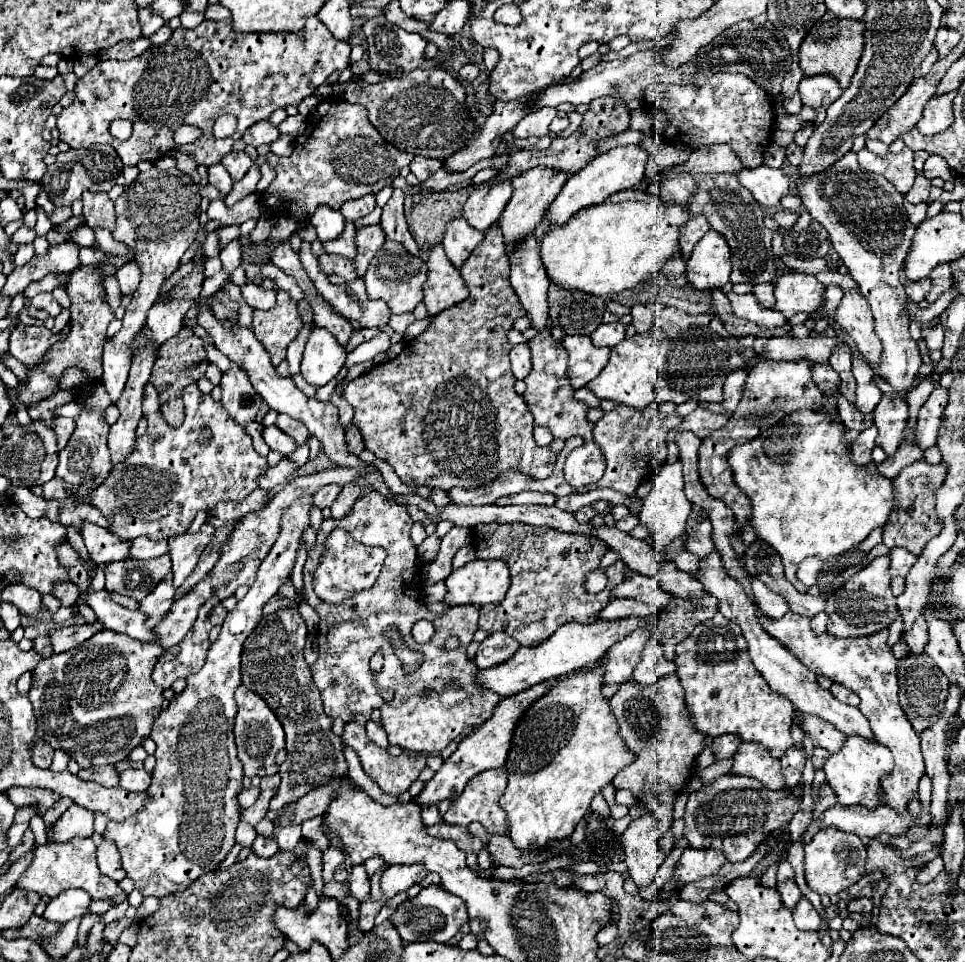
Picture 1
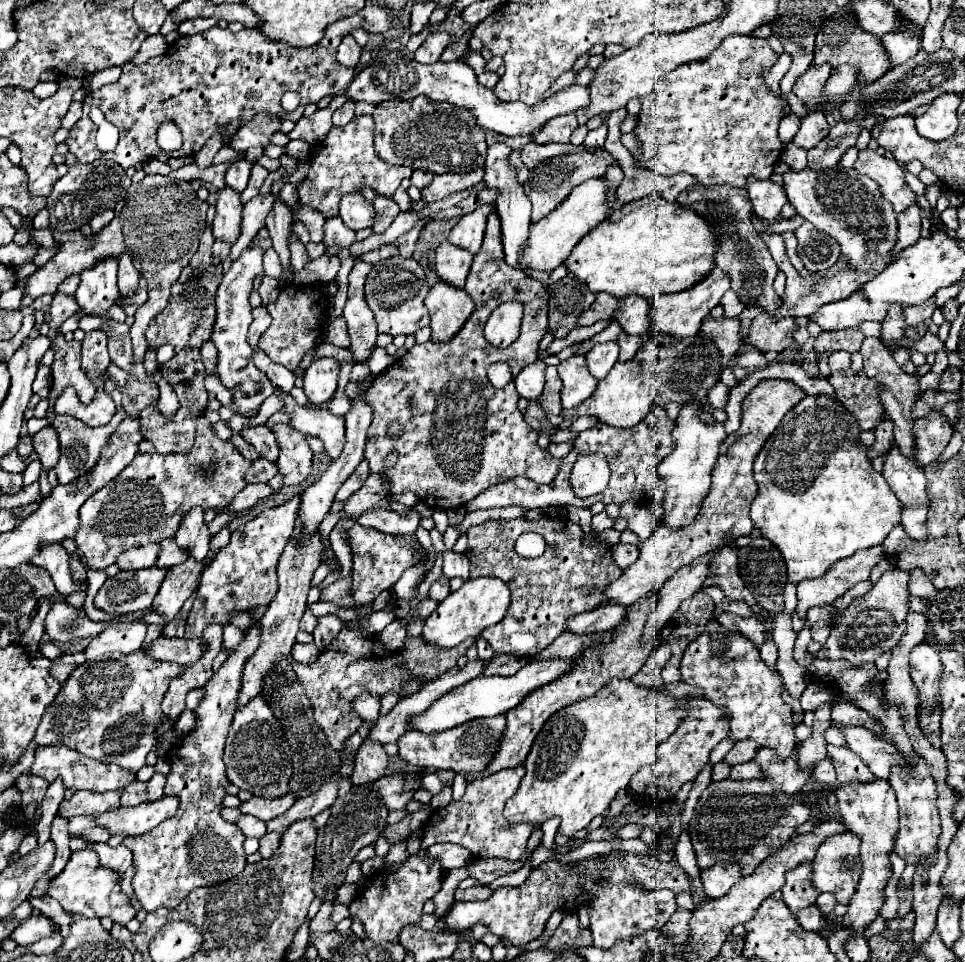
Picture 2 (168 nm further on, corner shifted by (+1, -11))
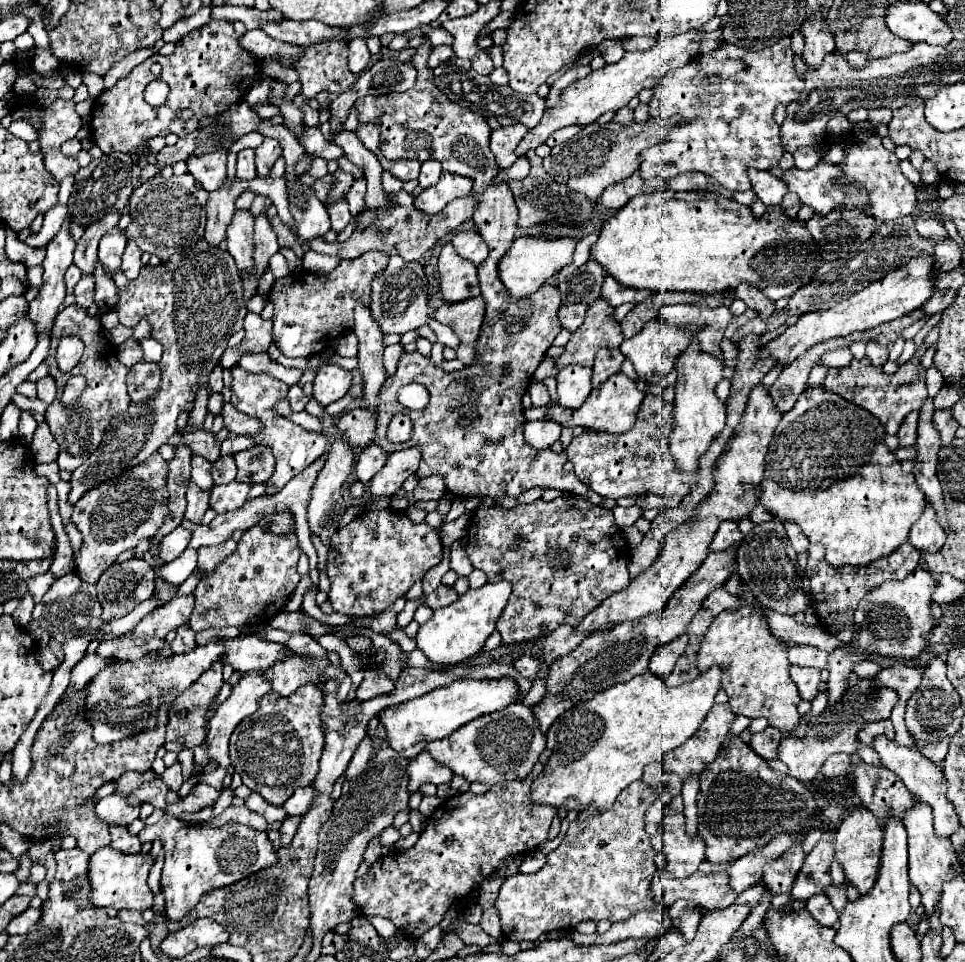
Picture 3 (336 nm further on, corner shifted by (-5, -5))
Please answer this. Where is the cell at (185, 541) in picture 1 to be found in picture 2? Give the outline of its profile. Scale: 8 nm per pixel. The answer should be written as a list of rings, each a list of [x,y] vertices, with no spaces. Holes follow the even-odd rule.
[[[192,508],[188,516],[184,516],[184,524],[180,524],[176,532],[176,542],[190,552],[196,560],[204,560],[208,554],[210,532],[204,524],[204,508]]]

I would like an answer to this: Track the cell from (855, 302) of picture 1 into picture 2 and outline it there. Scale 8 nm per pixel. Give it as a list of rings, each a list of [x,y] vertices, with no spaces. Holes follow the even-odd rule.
[[[864,338],[860,354],[864,358],[864,372],[866,372],[866,376],[878,380],[878,384],[882,386],[880,400],[882,400],[882,406],[886,410],[886,416],[894,422],[896,446],[900,448],[900,452],[904,452],[906,456],[914,458],[914,448],[912,448],[912,420],[916,420],[916,418],[912,416],[912,406],[922,396],[918,380],[914,376],[910,376],[910,374],[906,374],[906,372],[900,370],[900,366],[892,360],[892,354],[888,352],[888,348],[878,338]]]

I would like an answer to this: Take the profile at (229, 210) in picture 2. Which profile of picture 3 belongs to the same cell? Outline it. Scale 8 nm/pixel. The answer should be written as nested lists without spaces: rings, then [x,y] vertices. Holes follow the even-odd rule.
[[[236,210],[234,218],[226,230],[228,252],[236,260],[240,270],[252,270],[252,230],[254,216],[248,210]]]

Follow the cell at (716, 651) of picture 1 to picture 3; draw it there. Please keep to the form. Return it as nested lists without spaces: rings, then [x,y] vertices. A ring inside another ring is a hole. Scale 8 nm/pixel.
[[[744,588],[742,592],[742,608],[738,612],[722,612],[714,618],[708,632],[704,634],[698,650],[698,670],[700,674],[708,672],[710,666],[718,666],[722,670],[722,688],[728,694],[728,702],[734,714],[746,718],[766,718],[770,726],[782,734],[794,734],[798,728],[798,702],[802,700],[796,684],[788,674],[788,658],[784,648],[770,634],[766,620],[752,612],[748,604],[752,604],[754,596]]]

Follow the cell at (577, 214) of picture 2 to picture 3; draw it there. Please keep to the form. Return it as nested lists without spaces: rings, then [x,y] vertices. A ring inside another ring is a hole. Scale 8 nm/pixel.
[[[520,236],[514,240],[514,246],[506,252],[502,258],[502,264],[498,266],[500,280],[510,290],[514,298],[524,298],[538,290],[552,274],[560,272],[564,266],[572,264],[576,240],[574,238],[546,238],[546,236]]]

